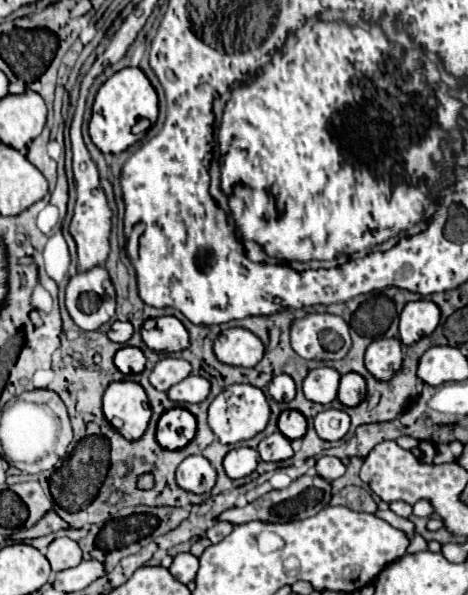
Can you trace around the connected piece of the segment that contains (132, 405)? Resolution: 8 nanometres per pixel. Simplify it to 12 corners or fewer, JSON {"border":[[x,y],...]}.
{"border":[[110,383],[104,415],[126,439],[152,415],[144,387]]}

